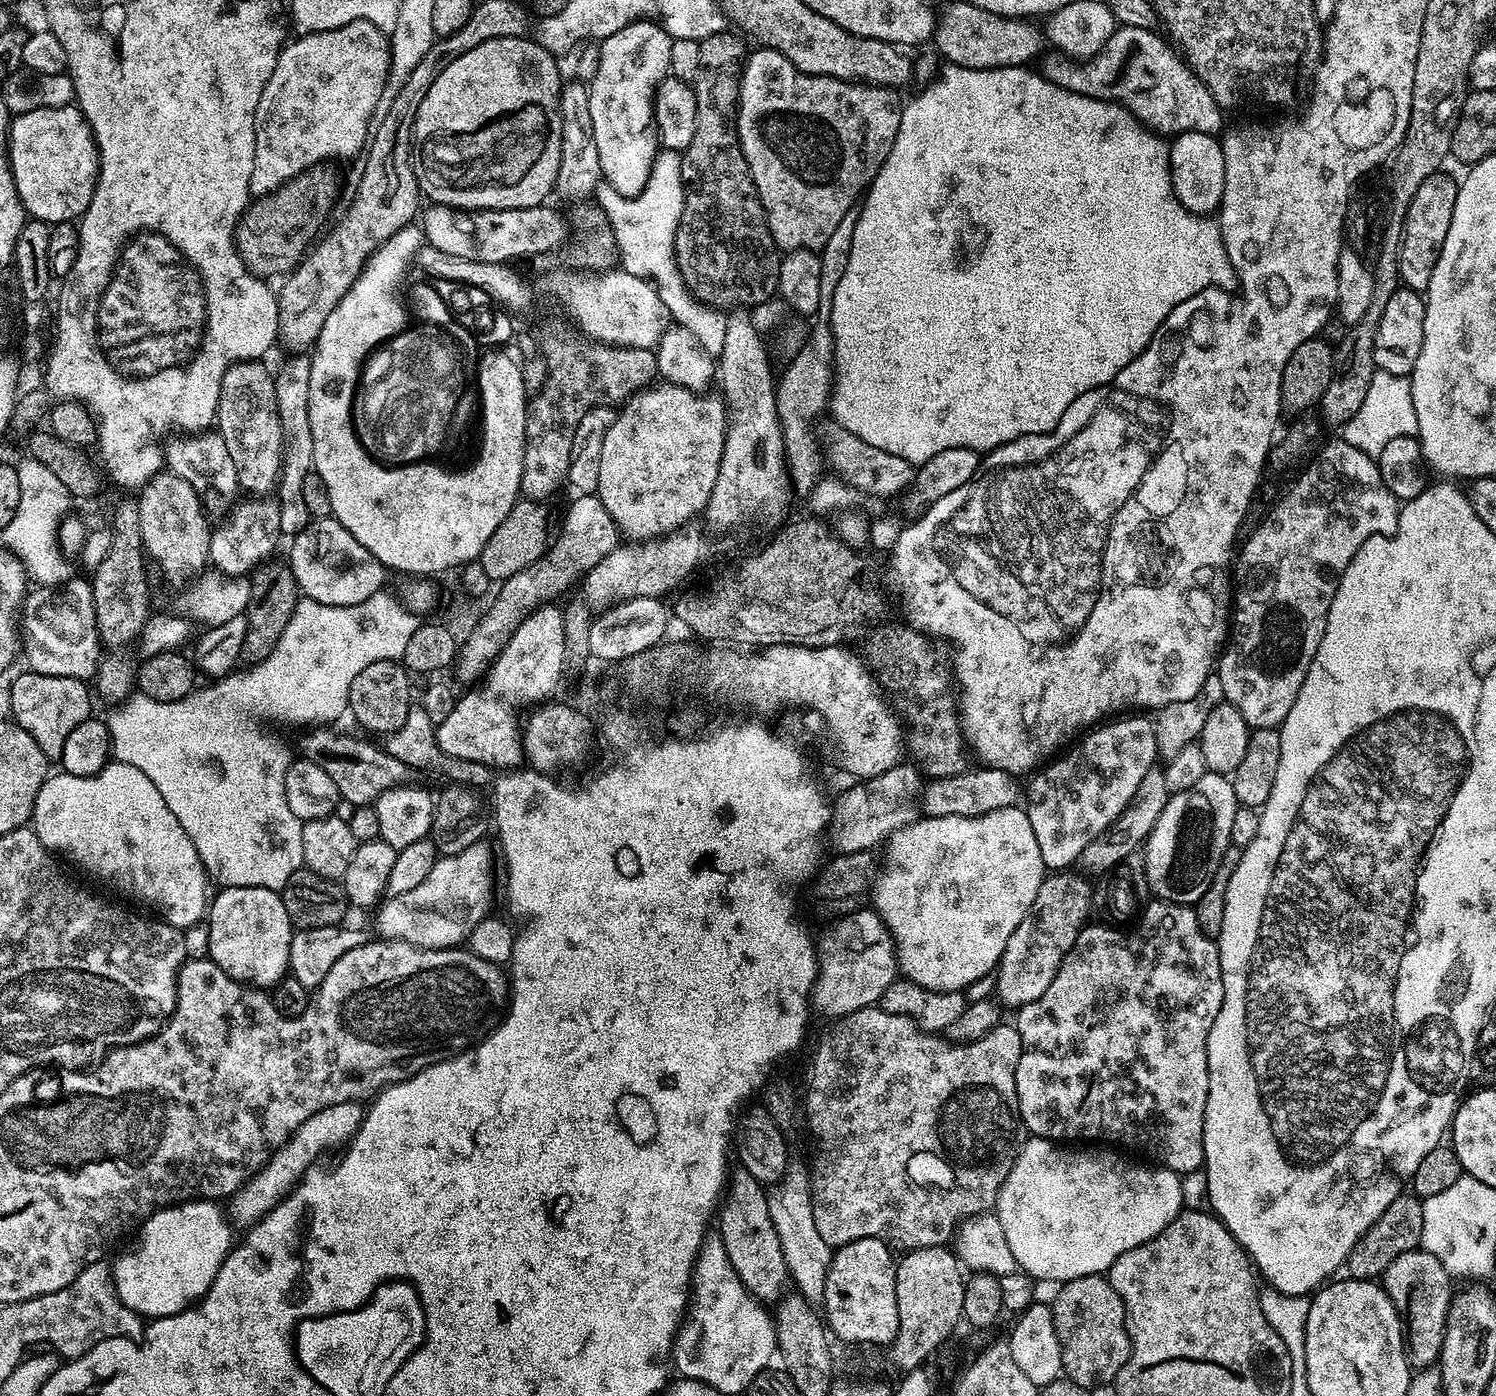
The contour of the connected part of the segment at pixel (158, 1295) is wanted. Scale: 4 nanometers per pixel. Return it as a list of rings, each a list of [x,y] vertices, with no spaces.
[[[188,1198],[169,1207],[155,1209],[152,1215],[139,1225],[140,1241],[129,1252],[122,1253],[116,1261],[111,1261],[112,1285],[116,1287],[120,1301],[137,1316],[172,1316],[206,1295],[222,1262],[234,1247],[233,1225],[225,1209],[223,1212],[216,1204],[219,1203],[212,1198]]]

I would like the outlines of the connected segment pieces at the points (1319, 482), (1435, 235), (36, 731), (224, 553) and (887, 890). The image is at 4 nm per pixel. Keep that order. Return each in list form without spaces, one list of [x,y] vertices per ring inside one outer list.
[[[1336,438],[1336,440],[1330,441],[1324,449],[1322,448],[1319,449],[1320,457],[1317,460],[1309,459],[1303,465],[1304,473],[1297,478],[1292,489],[1273,506],[1272,513],[1261,522],[1260,526],[1249,536],[1248,541],[1244,545],[1242,545],[1243,543],[1239,545],[1238,555],[1234,560],[1234,607],[1230,612],[1230,639],[1219,657],[1218,675],[1222,682],[1224,700],[1237,708],[1242,718],[1248,723],[1249,729],[1252,730],[1257,728],[1279,729],[1286,714],[1290,714],[1290,706],[1294,706],[1294,698],[1298,696],[1298,690],[1302,690],[1302,682],[1310,670],[1310,662],[1314,662],[1314,654],[1322,642],[1330,602],[1334,598],[1340,580],[1350,566],[1354,554],[1358,554],[1358,550],[1371,536],[1387,536],[1395,532],[1396,523],[1400,520],[1401,505],[1396,504],[1397,493],[1389,490],[1388,485],[1384,483],[1381,465],[1373,457],[1350,446],[1342,438]]]
[[[1443,171],[1435,172],[1422,186],[1418,186],[1418,194],[1408,207],[1408,213],[1404,219],[1404,234],[1400,241],[1400,278],[1407,287],[1413,288],[1416,292],[1423,293],[1430,282],[1430,274],[1434,274],[1434,266],[1440,257],[1442,242],[1446,242],[1446,230],[1450,230],[1450,214],[1454,214],[1454,198],[1456,197],[1457,181],[1444,176]]]
[[[29,670],[22,672],[21,676],[13,678],[12,685],[8,688],[8,704],[12,707],[11,719],[20,724],[22,730],[26,730],[30,738],[34,738],[34,742],[38,742],[45,756],[59,757],[66,734],[70,734],[74,726],[93,715],[93,697],[90,695],[89,685],[78,677],[55,677]]]
[[[244,498],[232,508],[232,513],[211,529],[208,538],[207,563],[224,576],[244,578],[259,560],[264,560],[276,548],[276,535],[282,532],[280,511],[272,498]]]
[[[1020,806],[990,810],[981,816],[924,816],[917,818],[911,824],[902,826],[890,833],[883,841],[883,848],[884,861],[881,864],[879,861],[878,871],[870,884],[871,907],[880,916],[881,923],[888,929],[891,936],[899,975],[907,983],[917,984],[931,992],[959,992],[966,989],[967,984],[982,979],[988,971],[989,975],[1000,961],[1000,954],[1003,952],[1008,936],[1018,926],[1018,922],[1021,922],[1027,908],[1034,900],[1035,895],[1038,894],[1040,884],[1046,877],[1046,869],[1040,861],[1032,832],[1029,830],[1028,815],[1025,809]]]

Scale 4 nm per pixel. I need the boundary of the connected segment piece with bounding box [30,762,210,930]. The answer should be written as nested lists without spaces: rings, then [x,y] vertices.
[[[119,762],[105,764],[92,776],[72,776],[65,771],[61,771],[59,775],[49,775],[45,779],[32,806],[30,827],[42,846],[61,857],[69,856],[90,875],[113,884],[130,899],[153,908],[148,910],[170,926],[189,930],[199,920],[201,923],[210,903],[210,877],[204,870],[204,863],[194,842],[190,842],[186,830],[182,830],[182,822],[178,822],[178,818],[170,814],[170,806],[162,802],[162,794],[158,794],[154,782],[150,782],[150,778],[142,774],[142,770],[134,770],[134,766]]]

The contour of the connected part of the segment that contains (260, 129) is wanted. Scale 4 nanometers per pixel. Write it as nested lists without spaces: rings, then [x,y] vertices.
[[[355,20],[346,26],[338,26],[334,30],[325,32],[309,32],[295,37],[297,40],[285,43],[281,48],[279,56],[276,57],[274,74],[270,74],[270,82],[262,90],[262,98],[258,98],[258,110],[256,111],[256,129],[254,130],[254,170],[250,170],[249,193],[253,197],[259,198],[275,192],[282,187],[287,180],[293,180],[295,176],[301,176],[317,166],[323,165],[323,160],[348,160],[351,156],[356,156],[360,151],[365,151],[370,140],[370,125],[374,120],[374,110],[378,106],[379,96],[383,92],[384,80],[388,74],[389,37],[378,26],[374,26],[369,20]]]

